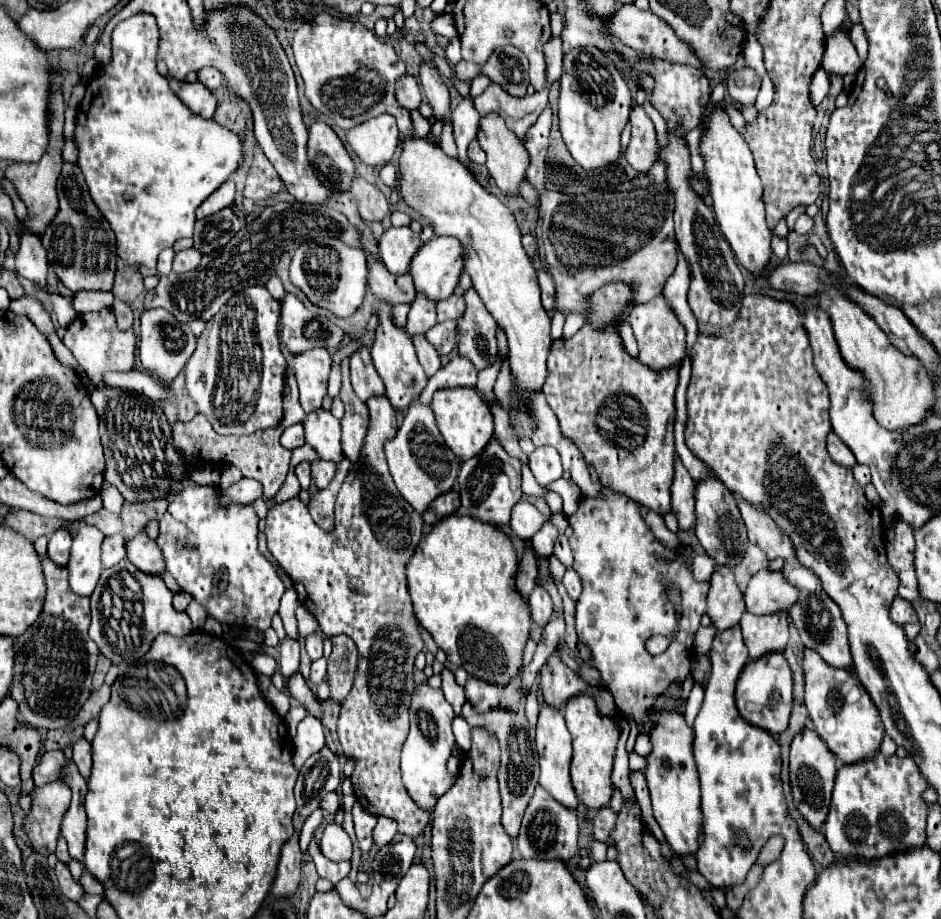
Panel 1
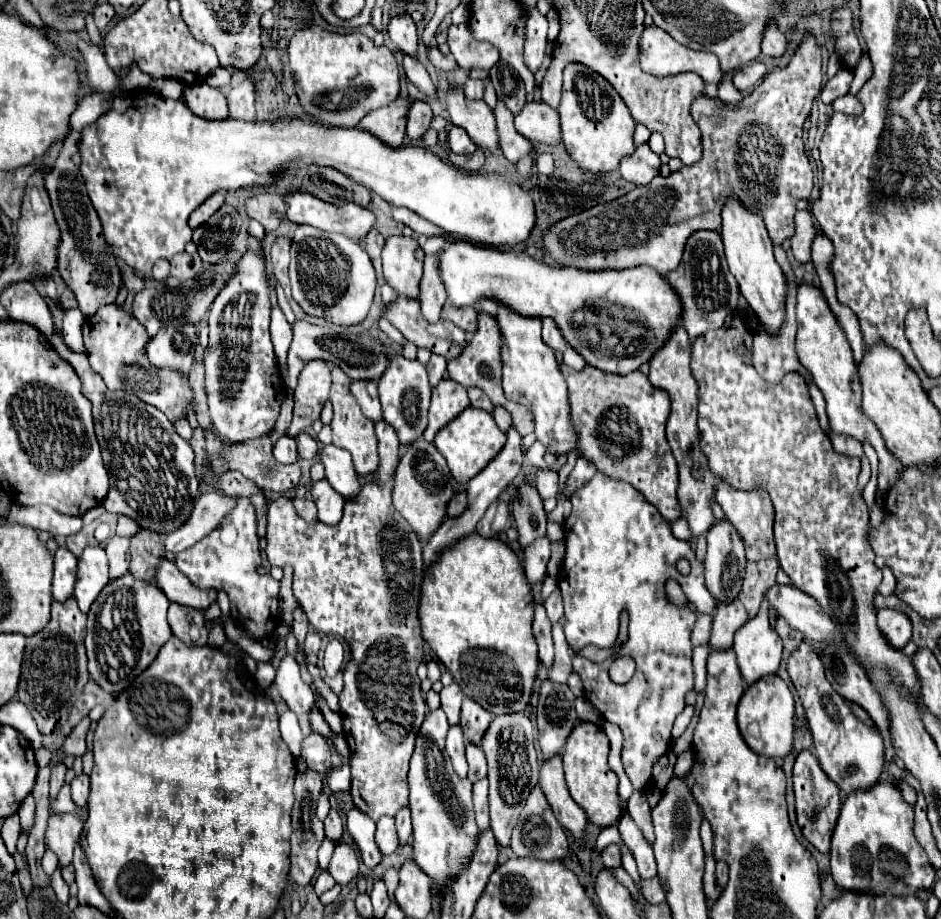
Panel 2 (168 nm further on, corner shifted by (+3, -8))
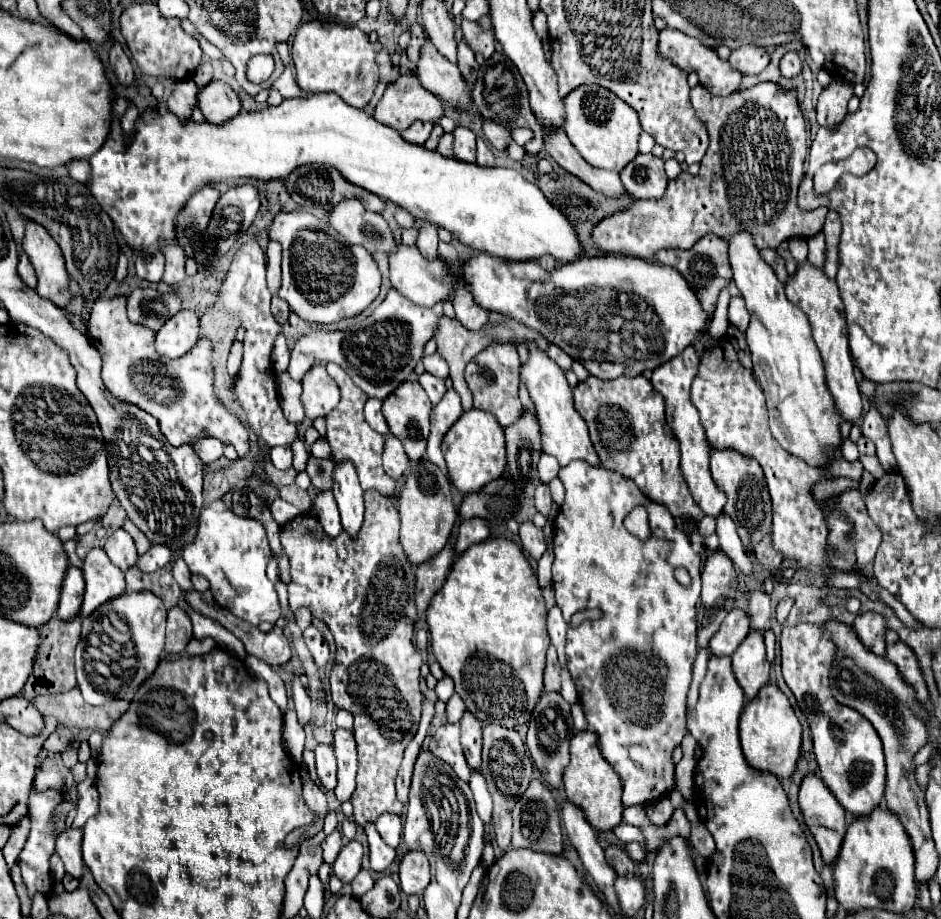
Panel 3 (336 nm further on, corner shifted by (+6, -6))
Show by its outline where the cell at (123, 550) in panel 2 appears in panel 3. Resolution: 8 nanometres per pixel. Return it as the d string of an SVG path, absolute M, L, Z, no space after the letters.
M116 529L108 539L106 539L106 545L104 545L110 561L120 567L122 571L126 571L128 567L132 567L136 561L138 561L138 553L136 553L136 547L134 547L134 541L132 537L124 531L124 529Z

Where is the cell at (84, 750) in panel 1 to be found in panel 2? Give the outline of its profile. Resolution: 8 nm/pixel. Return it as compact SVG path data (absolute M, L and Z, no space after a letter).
M81 773L79 777L75 777L71 781L71 797L73 803L77 803L77 807L87 807L87 797L89 797L89 777L85 773Z

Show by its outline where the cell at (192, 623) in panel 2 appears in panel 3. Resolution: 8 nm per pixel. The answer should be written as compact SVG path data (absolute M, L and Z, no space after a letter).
M174 607L168 611L168 623L166 623L166 647L164 651L168 655L182 653L192 639L192 621L190 615L182 607Z

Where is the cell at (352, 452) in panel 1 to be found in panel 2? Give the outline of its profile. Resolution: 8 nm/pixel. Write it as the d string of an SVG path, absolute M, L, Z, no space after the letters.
M333 367L333 387L331 387L331 403L333 403L333 421L331 421L331 429L333 429L333 445L339 449L345 449L351 453L353 463L355 463L355 471L361 477L367 477L371 473L377 471L379 467L379 457L377 457L377 437L375 437L375 425L369 423L369 419L365 419L365 415L361 413L359 403L355 401L355 397L349 391L351 379L339 369Z

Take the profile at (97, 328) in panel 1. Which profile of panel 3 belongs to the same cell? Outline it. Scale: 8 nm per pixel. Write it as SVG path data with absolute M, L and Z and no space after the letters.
M100 297L88 319L88 337L102 357L102 381L108 391L138 405L146 413L160 421L166 439L178 447L194 437L216 437L222 443L232 443L240 457L248 453L250 433L244 423L224 409L224 405L212 393L212 347L208 341L200 341L178 359L160 357L154 351L154 331L134 325L126 315L126 297Z

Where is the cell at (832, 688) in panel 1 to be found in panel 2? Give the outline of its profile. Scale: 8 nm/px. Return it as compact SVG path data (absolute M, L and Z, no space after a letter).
M803 639L799 647L791 651L787 659L787 673L805 707L817 759L825 775L833 783L837 783L837 787L841 789L845 797L853 791L865 791L873 787L883 773L883 763L885 763L883 749L885 747L883 747L881 733L877 731L867 711L855 703L849 703L847 699L841 699L841 695L833 691L833 687L829 685L825 677L823 663L817 655L817 649L807 639Z

